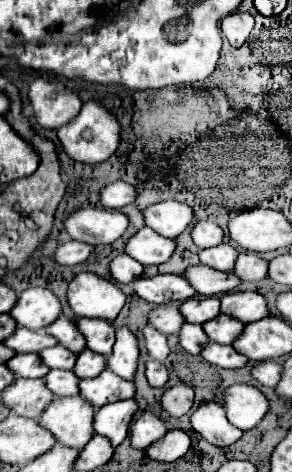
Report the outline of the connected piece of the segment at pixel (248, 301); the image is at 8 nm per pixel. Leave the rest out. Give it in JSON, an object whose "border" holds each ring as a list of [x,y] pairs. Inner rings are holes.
{"border":[[[231,292],[221,296],[221,312],[245,324],[269,314],[265,298],[259,292]]]}

